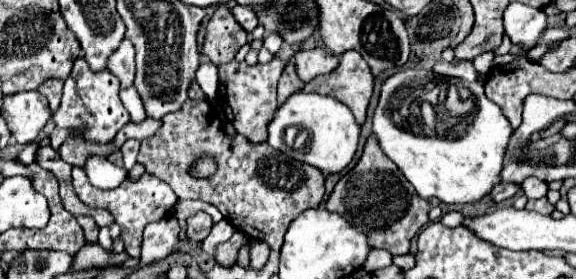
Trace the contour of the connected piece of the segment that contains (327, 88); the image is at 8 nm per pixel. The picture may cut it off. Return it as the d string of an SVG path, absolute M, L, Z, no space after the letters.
M354 50L344 52L340 66L332 74L314 78L304 86L304 92L318 92L332 96L350 106L356 122L366 122L366 110L374 92L374 76L366 60Z

